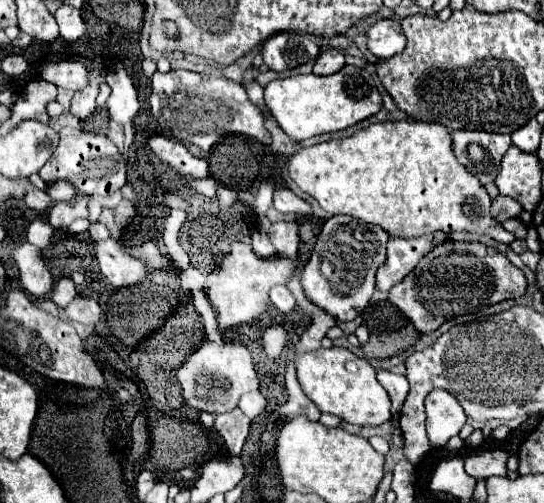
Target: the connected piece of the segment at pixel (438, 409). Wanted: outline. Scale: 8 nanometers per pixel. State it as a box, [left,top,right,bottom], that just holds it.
[425,389,467,449]

